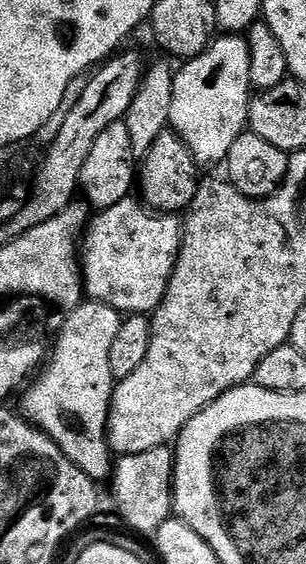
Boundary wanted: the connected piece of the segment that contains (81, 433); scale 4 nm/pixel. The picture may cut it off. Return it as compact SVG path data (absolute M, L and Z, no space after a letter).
M92 300L82 301L80 308L60 323L61 335L53 346L53 355L50 358L48 355L43 369L20 395L19 410L25 421L48 434L49 439L98 484L110 481L115 465L108 432L109 405L115 385L111 372L111 344L119 332L121 319L122 315L110 306Z

